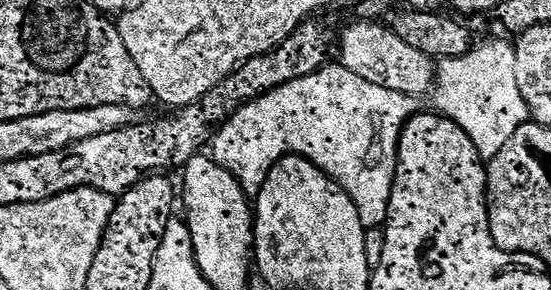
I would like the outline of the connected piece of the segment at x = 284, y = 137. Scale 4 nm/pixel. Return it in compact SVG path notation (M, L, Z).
M342 64L324 65L312 74L301 76L289 84L281 84L268 94L262 94L246 104L219 130L210 157L229 171L242 190L248 195L258 195L267 173L288 156L305 158L322 170L351 203L354 217L363 226L382 227L387 221L387 201L391 185L395 183L395 166L399 162L399 136L403 127L416 113L416 99L410 94L393 92L353 76Z

